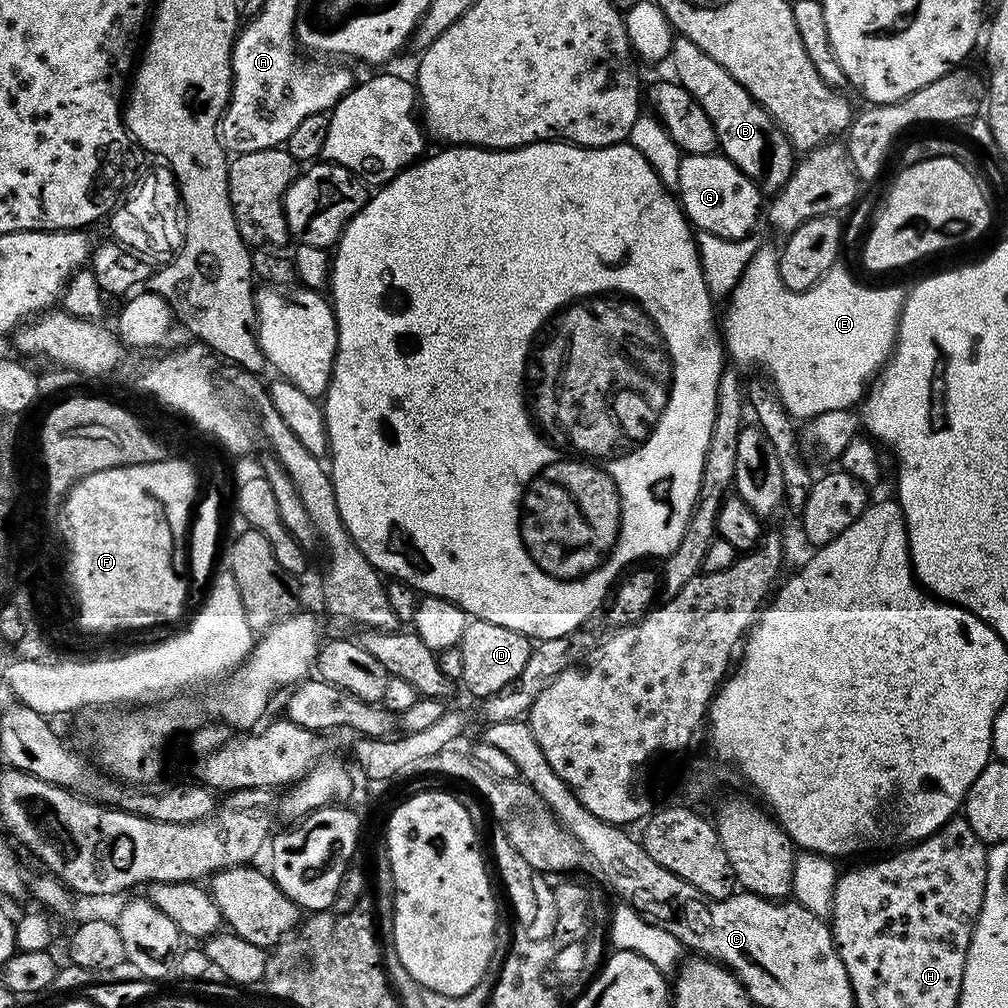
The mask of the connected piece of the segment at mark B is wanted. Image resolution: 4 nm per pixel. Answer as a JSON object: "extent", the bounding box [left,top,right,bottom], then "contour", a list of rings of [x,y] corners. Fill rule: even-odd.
{"extent":[668,35,796,195],"contour":[[[679,35],[673,39],[668,60],[672,62],[675,81],[687,89],[708,114],[716,132],[719,151],[748,177],[760,179],[761,191],[765,195],[779,192],[795,168],[796,151],[776,120],[724,67],[686,37]]]}

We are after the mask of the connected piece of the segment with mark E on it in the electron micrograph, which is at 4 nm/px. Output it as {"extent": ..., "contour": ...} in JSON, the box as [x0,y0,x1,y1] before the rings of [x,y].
{"extent":[722,246,905,422],"contour":[[[760,246],[757,247],[754,258],[750,258],[750,266],[746,266],[746,270],[742,270],[742,278],[738,278],[738,286],[734,286],[732,295],[727,297],[728,309],[725,310],[724,316],[722,312],[722,343],[727,355],[731,359],[733,356],[737,360],[735,363],[741,369],[748,368],[751,364],[756,368],[761,368],[765,372],[763,375],[770,381],[777,399],[781,402],[781,406],[797,421],[802,422],[804,420],[804,422],[808,422],[815,416],[826,414],[827,411],[842,410],[843,408],[851,409],[863,401],[870,385],[879,377],[884,365],[888,362],[888,357],[892,355],[896,347],[896,337],[900,330],[900,311],[904,309],[905,299],[905,289],[867,288],[866,285],[859,284],[843,266],[832,268],[810,290],[795,292],[782,282],[780,277],[780,257],[777,249]]]}

